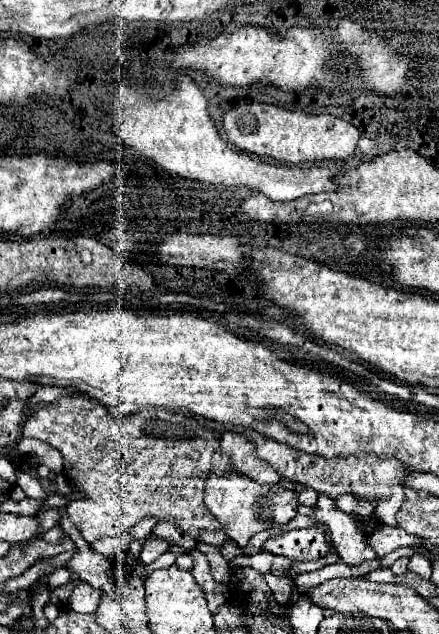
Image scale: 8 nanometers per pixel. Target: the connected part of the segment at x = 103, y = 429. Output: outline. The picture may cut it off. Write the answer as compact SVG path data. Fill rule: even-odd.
M60 397L60 399L52 401L52 403L48 403L46 407L38 409L30 419L26 419L24 425L22 425L22 435L24 435L24 437L40 439L40 441L48 443L50 447L54 447L54 449L58 449L58 451L62 453L62 459L64 459L64 475L66 475L68 479L72 479L74 485L78 485L80 493L86 495L86 499L78 499L78 501L68 503L68 505L66 505L66 513L68 513L68 519L72 521L72 525L82 533L82 537L84 537L88 543L92 543L92 541L96 541L96 539L100 539L100 537L118 535L120 531L134 527L140 519L150 517L150 515L156 517L158 521L174 521L174 523L178 523L186 533L190 533L192 537L196 537L196 539L202 541L202 543L222 545L222 541L226 541L224 529L218 525L216 517L212 517L212 513L208 513L208 507L204 505L202 497L204 497L204 481L206 481L210 469L212 469L214 473L216 473L216 471L232 471L232 463L230 463L230 457L228 457L228 455L224 455L224 453L220 455L220 441L218 441L218 437L214 435L214 431L208 429L208 427L204 427L204 425L202 425L200 421L196 421L194 417L184 415L184 413L172 413L172 411L168 411L168 409L144 409L144 411L140 411L140 413L136 413L136 415L116 419L116 417L110 417L108 411L106 411L100 403L90 401L90 399L86 399L86 397Z

